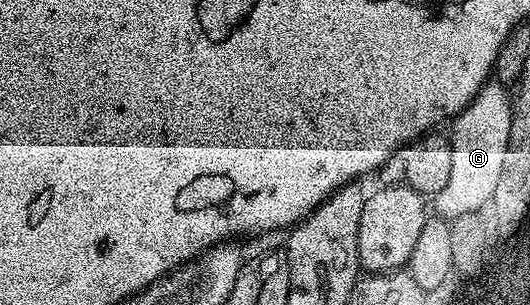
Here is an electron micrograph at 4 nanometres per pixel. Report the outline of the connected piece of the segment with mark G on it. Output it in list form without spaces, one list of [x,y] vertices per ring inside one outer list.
[[[499,82],[486,83],[468,106],[453,118],[452,133],[448,135],[451,145],[449,180],[446,188],[432,199],[437,218],[445,221],[456,219],[472,207],[488,203],[497,191],[513,113],[510,95],[505,91]]]

